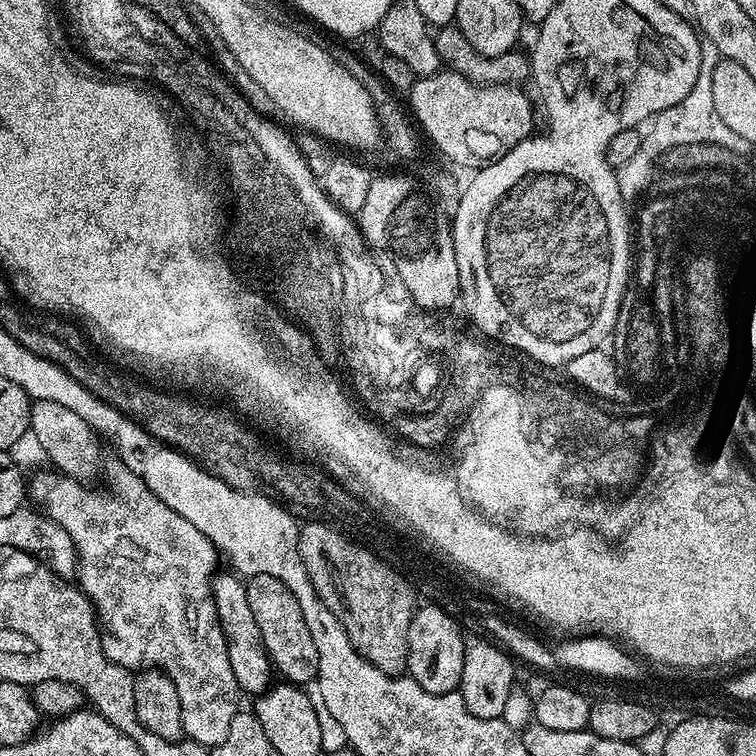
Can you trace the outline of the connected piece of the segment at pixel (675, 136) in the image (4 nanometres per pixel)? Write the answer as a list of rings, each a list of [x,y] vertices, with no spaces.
[[[703,39],[700,44],[700,68],[698,78],[690,90],[690,94],[682,100],[675,103],[674,106],[659,112],[651,121],[652,128],[643,133],[642,142],[634,156],[628,160],[623,167],[617,169],[617,178],[619,192],[622,194],[625,203],[632,203],[638,192],[642,191],[651,176],[656,160],[658,161],[668,153],[674,146],[680,144],[694,143],[716,143],[724,148],[739,151],[744,144],[743,138],[731,130],[716,111],[712,95],[712,72],[721,60],[721,55],[709,40]]]

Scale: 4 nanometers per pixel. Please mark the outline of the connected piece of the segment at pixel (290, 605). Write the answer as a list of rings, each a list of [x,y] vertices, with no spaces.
[[[258,574],[247,581],[246,598],[250,598],[250,611],[258,621],[258,630],[262,630],[262,642],[272,659],[272,667],[280,672],[285,681],[297,686],[307,686],[318,674],[318,649],[314,647],[314,638],[306,630],[306,618],[298,598],[270,574]]]

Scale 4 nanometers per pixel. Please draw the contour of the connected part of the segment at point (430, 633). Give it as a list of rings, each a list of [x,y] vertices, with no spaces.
[[[425,603],[420,606],[414,618],[410,622],[410,634],[408,635],[408,671],[407,675],[418,682],[418,686],[422,686],[422,690],[426,690],[430,694],[446,694],[447,692],[455,692],[460,687],[460,679],[462,678],[462,658],[464,657],[464,638],[465,633],[460,632],[460,628],[456,625],[456,620],[448,612],[443,612],[443,607],[437,606],[435,603]]]

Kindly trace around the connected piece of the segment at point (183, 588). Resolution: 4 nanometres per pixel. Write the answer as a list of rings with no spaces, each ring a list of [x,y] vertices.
[[[112,458],[109,464],[107,461],[106,474],[107,470],[108,492],[95,492],[94,489],[90,488],[92,486],[85,486],[81,481],[63,475],[56,470],[40,472],[33,480],[32,477],[30,480],[31,503],[38,506],[39,511],[43,512],[51,520],[58,522],[58,526],[62,526],[62,530],[66,530],[66,534],[70,534],[78,557],[78,587],[80,591],[88,595],[88,599],[91,600],[92,605],[96,608],[99,623],[107,636],[106,651],[108,657],[114,663],[121,664],[129,670],[159,668],[161,672],[165,672],[178,690],[178,702],[180,703],[180,713],[182,714],[184,736],[187,739],[198,742],[202,747],[209,750],[217,748],[222,742],[226,742],[226,734],[230,730],[230,722],[234,722],[238,711],[236,703],[242,699],[242,693],[238,682],[234,678],[234,669],[230,667],[229,647],[226,646],[225,634],[222,633],[222,626],[218,621],[217,607],[214,604],[212,594],[214,577],[210,575],[208,544],[204,542],[206,538],[202,538],[202,530],[198,530],[198,526],[186,522],[186,518],[182,518],[180,514],[174,514],[174,510],[170,510],[170,506],[166,506],[164,502],[155,496],[146,486],[146,482],[142,482],[142,478],[138,478],[138,474],[130,471],[119,458]]]

